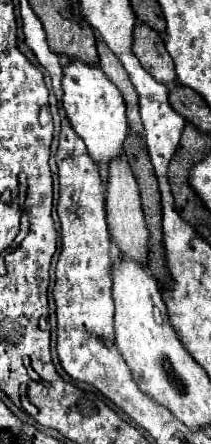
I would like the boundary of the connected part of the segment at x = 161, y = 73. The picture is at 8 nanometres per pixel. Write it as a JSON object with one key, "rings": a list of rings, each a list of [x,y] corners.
{"rings":[[[137,23],[133,29],[133,53],[141,67],[159,83],[171,83],[175,79],[173,59],[169,57],[163,39],[145,23]]]}

